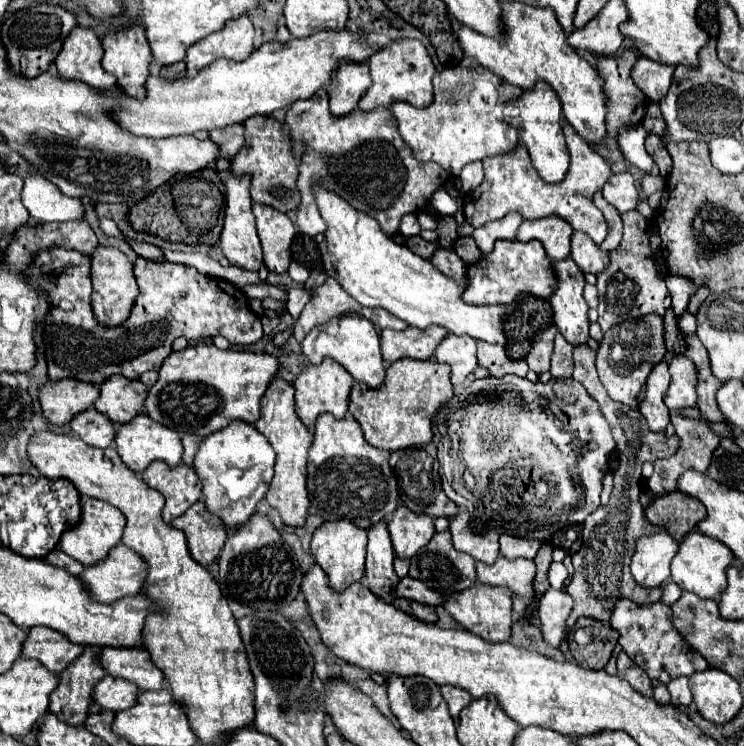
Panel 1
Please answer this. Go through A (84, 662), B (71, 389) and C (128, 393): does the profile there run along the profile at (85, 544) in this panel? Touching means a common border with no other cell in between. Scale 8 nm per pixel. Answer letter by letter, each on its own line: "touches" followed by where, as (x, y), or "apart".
A: apart
B: apart
C: apart

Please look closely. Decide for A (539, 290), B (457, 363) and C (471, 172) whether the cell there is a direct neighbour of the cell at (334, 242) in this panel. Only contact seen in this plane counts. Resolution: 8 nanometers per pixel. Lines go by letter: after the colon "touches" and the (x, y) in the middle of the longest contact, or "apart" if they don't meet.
A: touches (481, 304)
B: touches (463, 335)
C: apart

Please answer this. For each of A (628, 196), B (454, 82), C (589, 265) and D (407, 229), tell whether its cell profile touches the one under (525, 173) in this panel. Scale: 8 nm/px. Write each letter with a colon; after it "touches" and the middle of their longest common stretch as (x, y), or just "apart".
A: touches (607, 180)
B: touches (502, 154)
C: touches (589, 236)
D: apart

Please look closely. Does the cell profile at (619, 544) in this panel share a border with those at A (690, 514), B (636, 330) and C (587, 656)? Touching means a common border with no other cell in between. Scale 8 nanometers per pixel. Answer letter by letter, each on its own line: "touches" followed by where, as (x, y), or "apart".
A: touches (651, 521)
B: touches (606, 389)
C: touches (589, 617)

